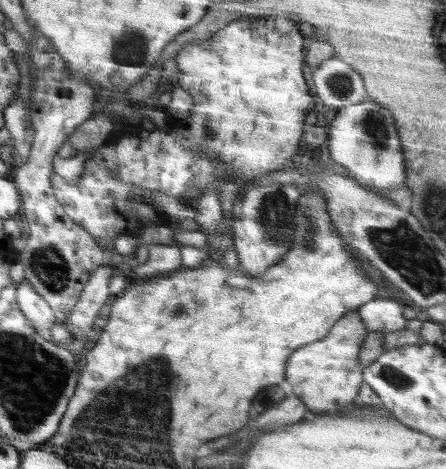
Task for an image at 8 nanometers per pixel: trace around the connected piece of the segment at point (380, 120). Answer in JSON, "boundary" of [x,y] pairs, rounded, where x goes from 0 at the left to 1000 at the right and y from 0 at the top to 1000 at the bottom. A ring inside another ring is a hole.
{"boundary":[[[834,209],[771,226],[756,237],[731,281],[735,292],[724,318],[731,326],[729,337],[776,358],[798,380],[794,388],[807,392],[807,399],[857,418],[848,403],[879,401],[901,390],[906,377],[901,313],[883,271],[879,241],[865,228],[834,215]]]}

